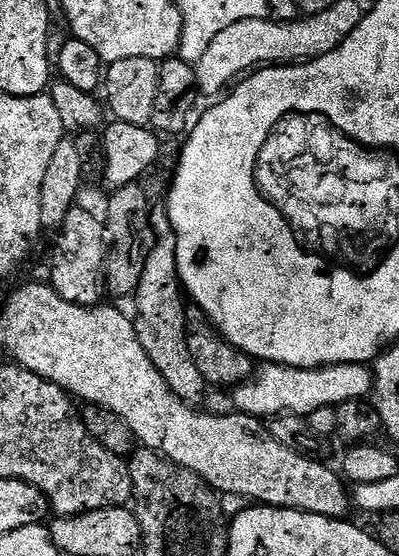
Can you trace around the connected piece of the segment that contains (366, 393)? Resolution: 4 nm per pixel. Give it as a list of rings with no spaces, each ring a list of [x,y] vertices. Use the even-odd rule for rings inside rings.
[[[284,364],[258,365],[255,377],[244,379],[230,393],[236,413],[243,413],[258,418],[279,416],[282,412],[292,412],[299,418],[313,414],[313,410],[338,408],[345,402],[370,397],[373,387],[373,372],[366,364],[331,364],[327,368],[294,368]]]

